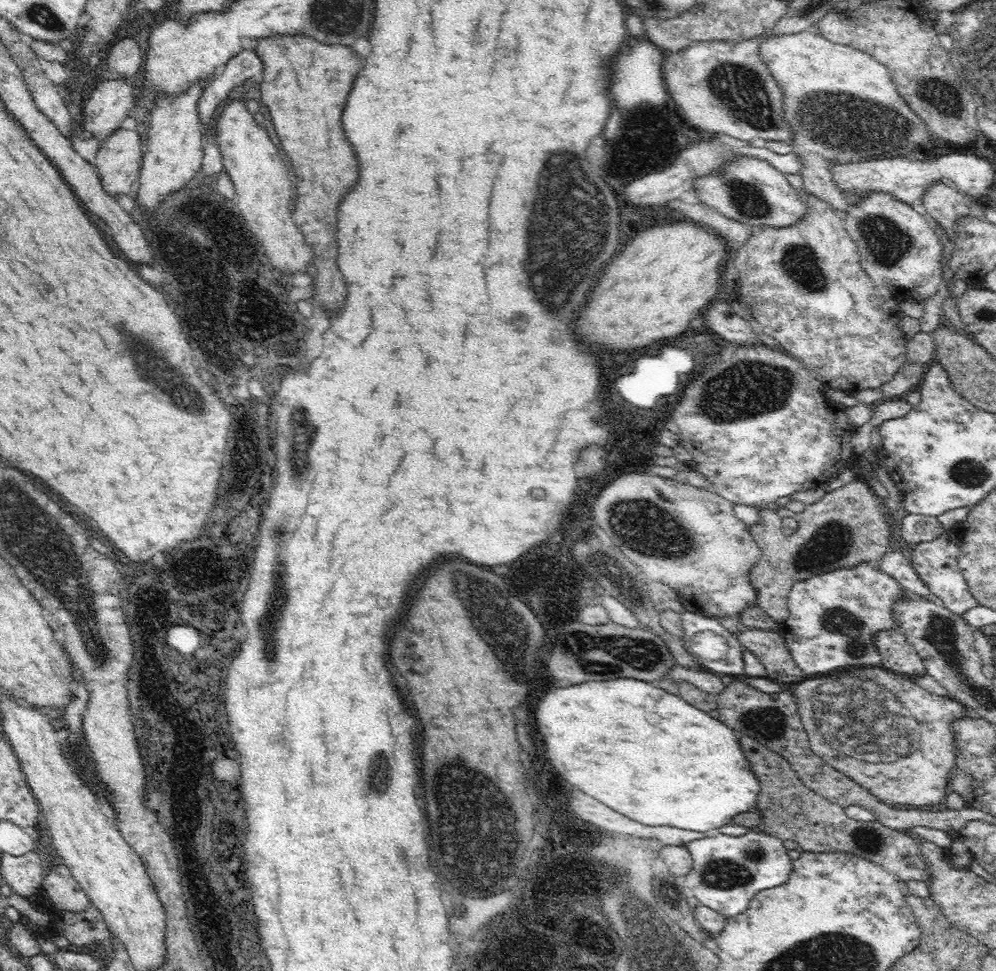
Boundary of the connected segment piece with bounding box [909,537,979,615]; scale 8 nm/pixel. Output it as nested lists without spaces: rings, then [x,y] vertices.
[[[939,537],[938,540],[913,545],[909,559],[923,583],[933,594],[938,595],[944,607],[954,612],[954,614],[964,614],[979,605],[974,595],[970,594],[966,579],[958,568],[958,546],[951,538]]]

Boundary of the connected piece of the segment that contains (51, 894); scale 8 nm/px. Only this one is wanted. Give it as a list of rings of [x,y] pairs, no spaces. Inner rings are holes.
[[[66,865],[58,866],[50,876],[44,876],[44,890],[48,890],[46,898],[50,898],[50,902],[58,910],[78,912],[78,910],[85,910],[91,903],[86,896],[86,891],[82,890]]]

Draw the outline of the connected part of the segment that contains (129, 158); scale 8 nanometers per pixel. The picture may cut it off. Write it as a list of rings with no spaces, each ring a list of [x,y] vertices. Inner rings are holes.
[[[128,130],[111,133],[100,144],[93,166],[101,185],[112,198],[124,194],[134,196],[145,152],[140,148],[144,148],[144,142],[140,142],[138,134],[130,134]]]

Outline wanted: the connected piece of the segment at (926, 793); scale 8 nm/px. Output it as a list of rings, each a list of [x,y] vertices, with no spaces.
[[[850,667],[835,670],[826,675],[813,675],[812,678],[804,678],[790,686],[790,691],[794,694],[798,703],[797,709],[800,717],[802,717],[803,727],[810,737],[811,750],[819,757],[820,762],[824,762],[840,773],[849,776],[860,786],[879,797],[880,801],[888,807],[915,807],[917,809],[920,806],[936,806],[936,804],[940,804],[946,796],[948,776],[953,771],[958,756],[952,724],[966,716],[966,707],[960,701],[944,692],[936,696],[920,688],[918,682],[914,682],[914,677],[918,678],[918,676],[898,674],[898,672],[890,671],[890,669],[883,667]]]

